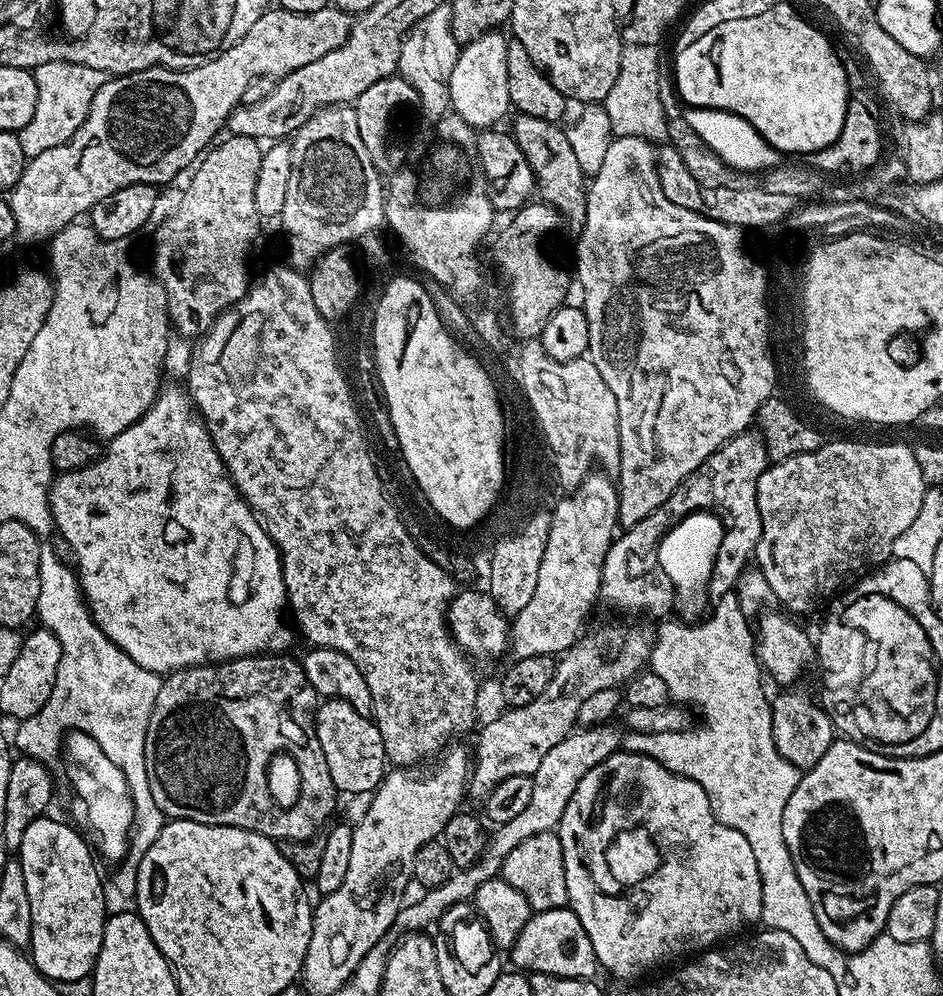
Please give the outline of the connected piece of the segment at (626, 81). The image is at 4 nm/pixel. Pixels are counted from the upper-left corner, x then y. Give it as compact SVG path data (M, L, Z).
M624 44L621 47L618 78L602 101L613 137L638 137L653 144L667 141L667 118L659 96L660 58L659 49L653 44Z

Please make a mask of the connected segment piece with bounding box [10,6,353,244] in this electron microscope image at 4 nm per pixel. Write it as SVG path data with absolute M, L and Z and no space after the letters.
M272 6L262 18L258 18L258 22L254 22L254 26L250 26L250 30L246 30L239 42L230 46L230 50L202 66L147 68L105 79L98 94L94 94L90 110L76 133L65 144L42 150L42 154L31 157L22 178L18 178L12 187L10 203L16 219L16 236L28 244L51 241L67 224L77 223L83 212L84 215L91 213L92 207L102 202L102 198L110 198L110 194L135 184L168 184L179 172L187 173L201 159L205 149L221 135L220 128L222 132L228 115L240 107L246 86L250 86L254 78L279 78L294 70L302 70L302 66L310 66L310 62L318 62L322 54L330 54L330 50L338 50L338 46L348 41L352 21L349 13L335 6L313 12L287 12L282 7Z

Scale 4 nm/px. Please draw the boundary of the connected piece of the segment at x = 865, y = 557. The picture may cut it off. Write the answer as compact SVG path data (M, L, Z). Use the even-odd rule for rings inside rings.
M832 440L829 444L827 441L821 443L820 447L815 448L812 452L803 452L785 460L769 463L756 484L760 530L754 560L756 564L760 563L757 564L758 571L766 578L775 603L780 603L781 605L777 605L789 613L814 611L820 603L823 605L825 601L835 597L841 591L840 583L851 572L860 574L893 559L894 538L898 538L898 534L902 534L902 530L906 530L906 526L910 526L910 522L914 522L914 518L918 518L918 510L922 510L922 498L926 487L922 474L918 470L915 451L911 447L907 448L904 444L855 444L852 440Z

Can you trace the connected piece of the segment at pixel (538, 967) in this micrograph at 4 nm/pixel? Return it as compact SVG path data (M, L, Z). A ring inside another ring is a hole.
M571 907L533 914L522 928L522 934L518 934L510 956L517 964L513 965L528 974L541 972L554 974L558 978L591 980L598 972L594 946L590 946L590 934L582 930L582 922L572 913Z

